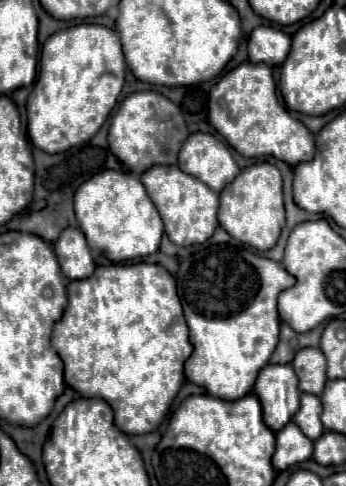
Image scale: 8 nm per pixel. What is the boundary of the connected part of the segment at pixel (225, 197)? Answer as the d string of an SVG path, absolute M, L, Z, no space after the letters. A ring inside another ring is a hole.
M256 163L240 171L240 175L220 193L218 221L234 239L258 249L268 251L276 245L285 224L282 177L272 163Z

